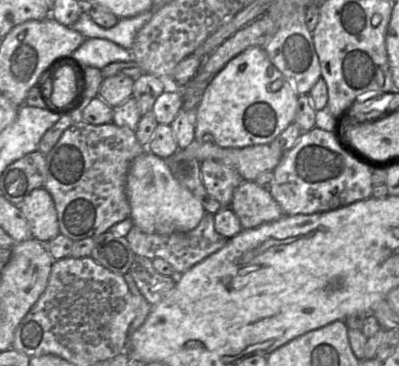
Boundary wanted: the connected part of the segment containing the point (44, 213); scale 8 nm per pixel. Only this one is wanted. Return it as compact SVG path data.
M44 187L32 190L19 208L28 223L32 238L48 243L60 234L53 198Z

